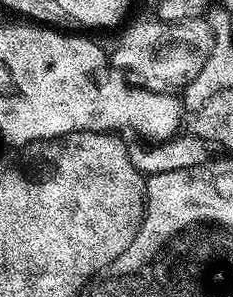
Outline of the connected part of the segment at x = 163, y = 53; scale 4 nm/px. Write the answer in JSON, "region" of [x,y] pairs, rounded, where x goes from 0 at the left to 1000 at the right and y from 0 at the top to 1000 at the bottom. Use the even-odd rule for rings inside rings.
{"region":[[[876,57],[747,77],[648,67],[584,71],[519,118],[498,168],[476,168],[472,212],[545,259],[562,290],[661,313],[785,306],[901,199],[918,158],[910,94]]]}

